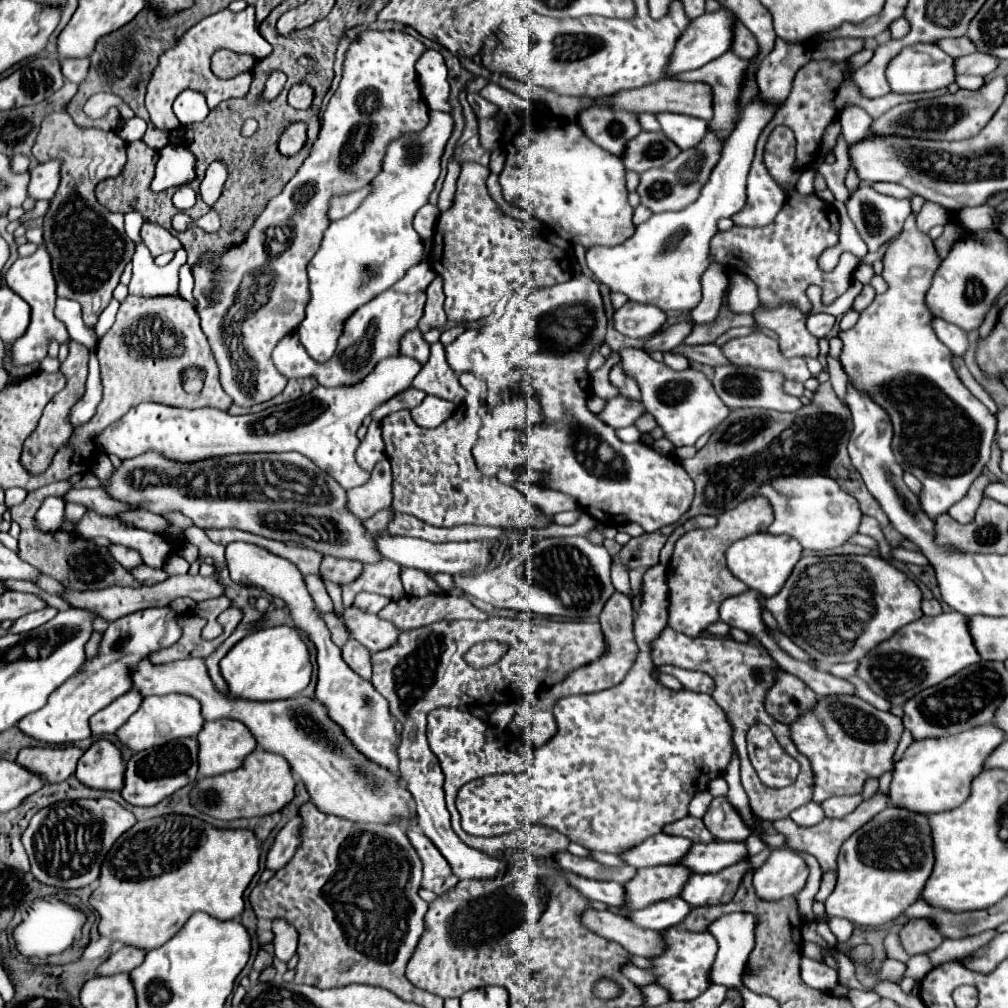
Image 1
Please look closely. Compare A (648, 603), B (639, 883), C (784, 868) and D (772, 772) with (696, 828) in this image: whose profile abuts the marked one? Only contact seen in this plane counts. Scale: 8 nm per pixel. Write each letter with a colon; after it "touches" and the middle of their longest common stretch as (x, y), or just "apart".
A: touches (673, 822)
B: apart
C: apart
D: apart

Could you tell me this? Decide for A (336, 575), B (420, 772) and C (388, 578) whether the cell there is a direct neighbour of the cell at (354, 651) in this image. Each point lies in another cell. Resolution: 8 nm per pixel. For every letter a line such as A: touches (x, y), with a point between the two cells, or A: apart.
A: apart
B: touches (371, 667)
C: apart

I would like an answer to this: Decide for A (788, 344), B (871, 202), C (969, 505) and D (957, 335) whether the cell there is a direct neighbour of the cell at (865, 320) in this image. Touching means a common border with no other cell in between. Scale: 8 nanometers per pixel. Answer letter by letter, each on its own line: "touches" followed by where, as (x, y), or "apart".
A: apart
B: touches (899, 232)
C: touches (965, 494)
D: touches (940, 339)

